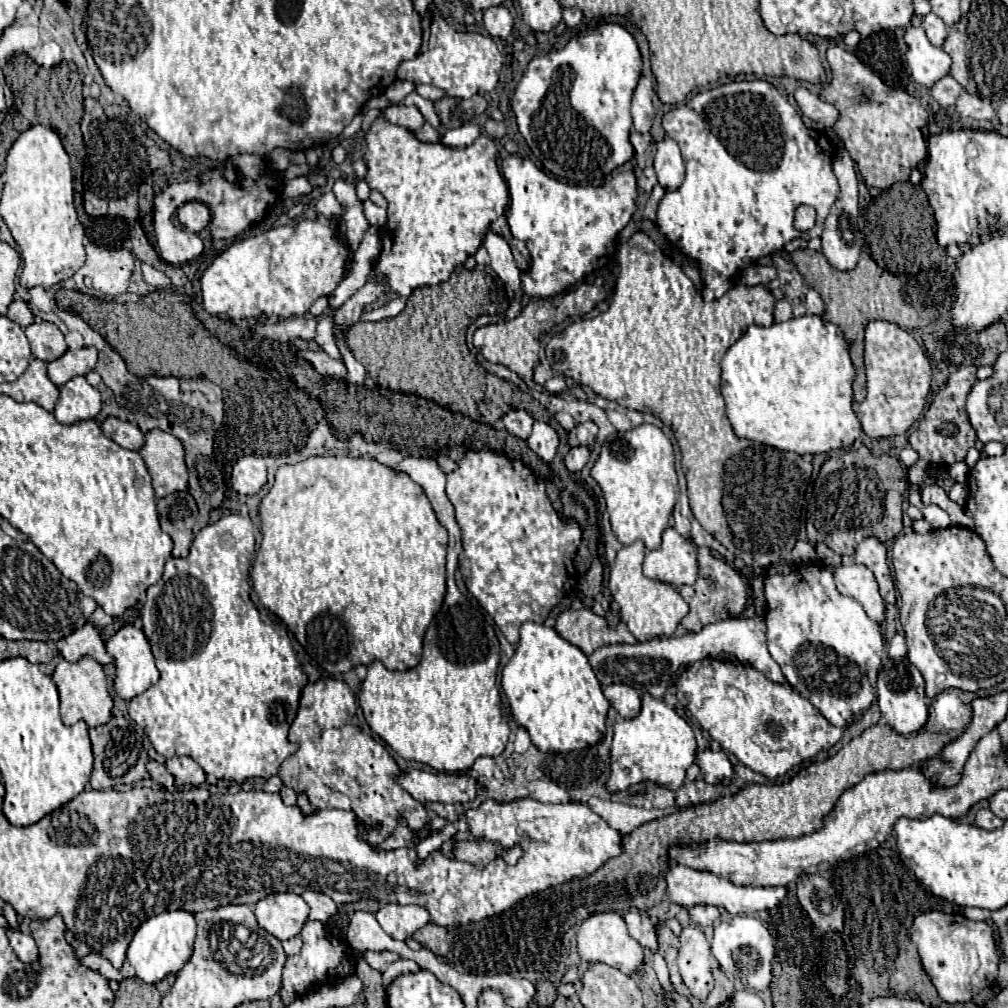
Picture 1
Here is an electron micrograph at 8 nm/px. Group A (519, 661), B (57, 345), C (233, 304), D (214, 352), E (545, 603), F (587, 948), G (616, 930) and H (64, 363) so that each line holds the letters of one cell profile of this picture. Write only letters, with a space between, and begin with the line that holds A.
A
B
C
D
E
F G
H

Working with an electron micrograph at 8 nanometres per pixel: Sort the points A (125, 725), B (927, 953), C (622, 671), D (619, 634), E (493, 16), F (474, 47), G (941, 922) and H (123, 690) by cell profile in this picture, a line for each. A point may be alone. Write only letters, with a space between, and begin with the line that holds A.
A
B G
C
D
E
F
H

